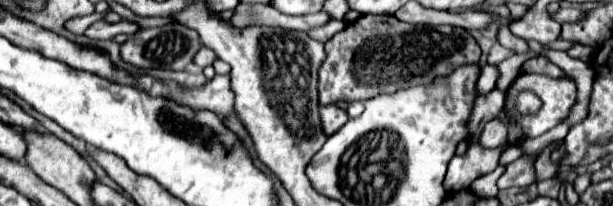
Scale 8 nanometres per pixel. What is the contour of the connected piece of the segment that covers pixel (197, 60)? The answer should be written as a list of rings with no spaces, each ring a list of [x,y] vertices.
[[[202,46],[200,52],[198,52],[198,56],[194,56],[194,64],[198,64],[200,68],[206,68],[206,66],[212,66],[216,58],[218,58],[218,56],[216,56],[210,48]]]

